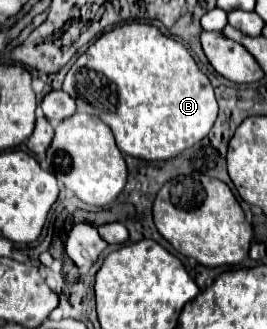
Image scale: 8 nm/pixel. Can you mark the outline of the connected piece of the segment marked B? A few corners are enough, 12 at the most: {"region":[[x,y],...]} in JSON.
{"region":[[131,22],[69,68],[77,112],[141,160],[175,158],[217,118],[181,42]]}

